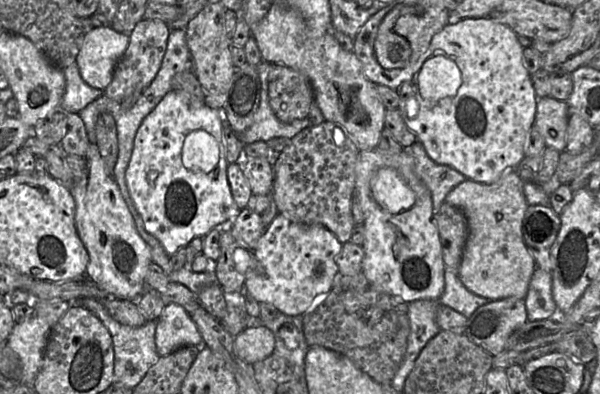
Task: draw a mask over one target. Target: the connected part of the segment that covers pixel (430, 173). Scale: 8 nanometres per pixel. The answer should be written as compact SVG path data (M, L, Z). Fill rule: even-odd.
M416 141L409 148L403 149L413 159L414 172L429 189L432 197L434 215L438 213L449 192L466 180L455 169L434 162L426 153L423 145Z

